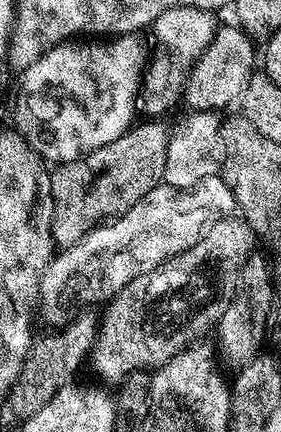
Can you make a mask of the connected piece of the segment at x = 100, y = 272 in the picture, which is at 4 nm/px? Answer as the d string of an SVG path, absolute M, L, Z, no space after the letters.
M218 174L200 180L191 190L175 190L165 184L159 184L148 196L136 200L128 212L109 219L89 230L80 241L69 248L62 248L50 259L48 268L40 280L40 310L54 321L54 324L65 324L75 317L83 308L94 308L97 302L109 303L136 276L144 276L152 272L160 264L172 260L172 256L180 256L192 244L196 244L220 220L235 217L236 207L232 188Z

